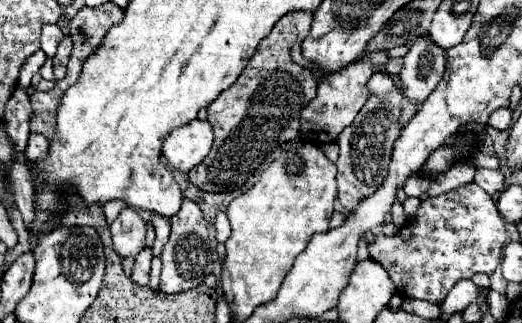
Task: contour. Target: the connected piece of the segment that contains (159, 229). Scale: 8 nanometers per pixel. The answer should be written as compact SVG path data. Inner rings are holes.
M155 214L155 216L151 218L151 224L155 226L155 232L157 232L157 238L155 238L155 242L153 242L153 254L159 256L161 250L163 250L163 246L165 246L167 240L169 240L171 224L169 224L167 218L163 218L163 216L159 216L159 214Z

